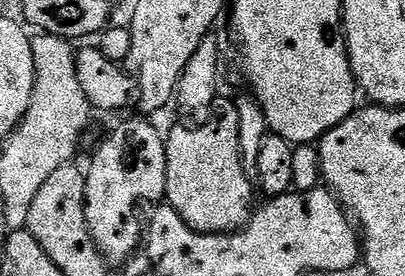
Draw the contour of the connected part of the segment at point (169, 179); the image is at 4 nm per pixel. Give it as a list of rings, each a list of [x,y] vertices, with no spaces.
[[[217,97],[201,126],[176,126],[172,131],[167,131],[164,143],[164,198],[167,205],[172,206],[178,216],[182,216],[186,225],[200,234],[235,234],[247,226],[254,213],[254,183],[247,179],[243,171],[239,150],[239,108],[233,99],[224,97]]]

